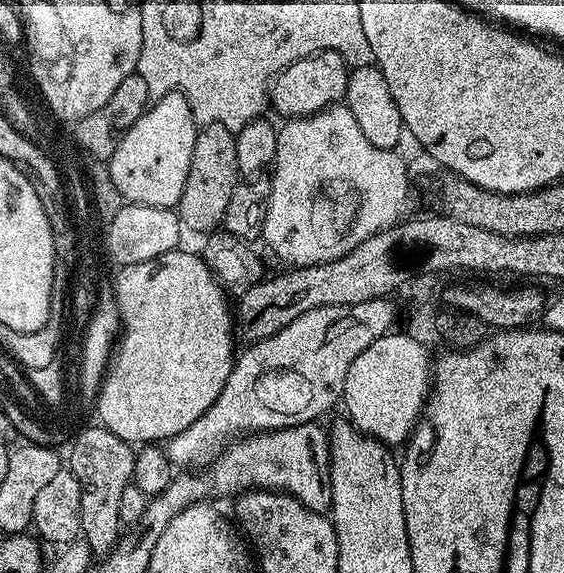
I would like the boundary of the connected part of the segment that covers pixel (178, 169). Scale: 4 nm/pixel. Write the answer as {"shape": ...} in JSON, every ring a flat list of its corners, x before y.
{"shape":[[171,91,155,100,120,137,120,143,108,160,109,177,116,186,117,196,129,203,175,208,182,197,182,189,186,189,186,173,190,173,197,130,189,96]]}

